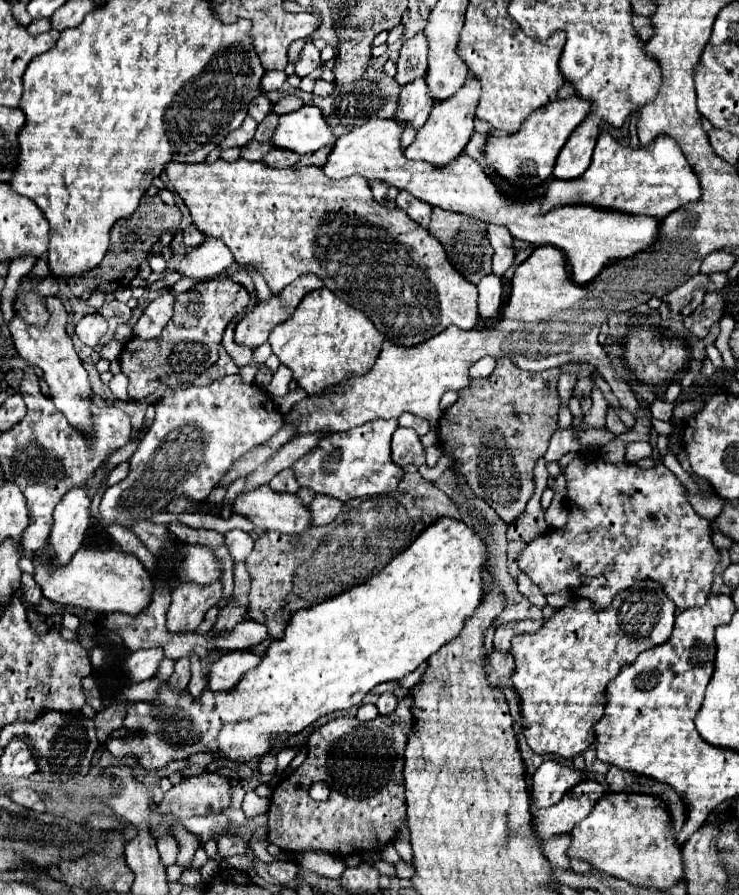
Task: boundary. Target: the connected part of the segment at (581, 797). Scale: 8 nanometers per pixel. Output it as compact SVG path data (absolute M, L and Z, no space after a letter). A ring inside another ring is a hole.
M584 779L578 785L574 785L554 807L548 807L546 811L534 809L532 827L544 841L554 835L570 833L572 827L590 813L594 803L604 793L606 789L600 783Z

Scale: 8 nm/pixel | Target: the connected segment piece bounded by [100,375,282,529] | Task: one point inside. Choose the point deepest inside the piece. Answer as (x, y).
(199, 432)

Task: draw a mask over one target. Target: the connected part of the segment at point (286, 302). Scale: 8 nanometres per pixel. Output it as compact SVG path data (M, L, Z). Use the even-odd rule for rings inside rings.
M316 275L298 277L294 283L290 283L290 287L286 287L286 291L282 291L280 297L274 295L270 301L258 303L254 311L236 325L234 343L244 345L248 349L260 347L262 343L268 341L270 331L278 323L290 319L290 315L294 313L294 309L298 307L298 303L304 299L306 293L322 287L324 283Z

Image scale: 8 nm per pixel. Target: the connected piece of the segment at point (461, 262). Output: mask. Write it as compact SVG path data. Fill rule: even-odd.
M438 207L432 209L432 221L428 225L428 231L440 239L440 243L444 245L452 265L458 267L458 271L470 281L470 283L480 283L480 279L484 275L490 275L490 265L492 265L492 247L486 245L486 223L482 223L480 219L468 217L468 215L458 215L458 213L448 213L442 211ZM476 263L476 271L468 271L468 265Z

